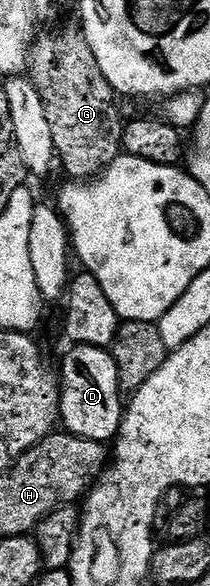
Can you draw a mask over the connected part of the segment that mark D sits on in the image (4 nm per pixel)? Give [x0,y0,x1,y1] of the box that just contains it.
[59,344,125,442]

